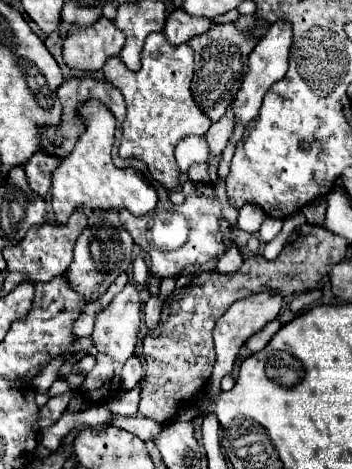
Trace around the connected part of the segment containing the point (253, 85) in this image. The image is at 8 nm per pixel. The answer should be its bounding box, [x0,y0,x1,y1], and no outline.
[232,22,292,124]

